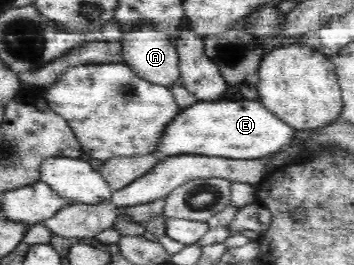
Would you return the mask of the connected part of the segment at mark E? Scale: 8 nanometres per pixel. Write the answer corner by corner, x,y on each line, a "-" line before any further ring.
258,100
197,101
181,110
164,127
153,151
168,156
198,154
228,159
262,159
288,148
296,130
277,118

